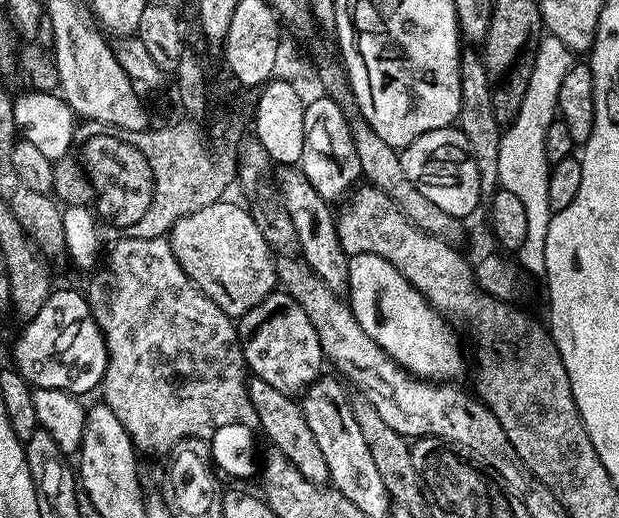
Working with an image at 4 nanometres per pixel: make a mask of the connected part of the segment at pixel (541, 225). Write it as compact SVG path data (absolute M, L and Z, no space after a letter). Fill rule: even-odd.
M548 34L544 35L539 42L538 52L535 53L533 72L530 73L521 109L511 125L504 129L498 152L499 185L502 189L520 197L528 222L524 243L515 254L527 271L539 276L546 273L545 238L553 213L548 200L550 162L545 156L545 132L549 124L556 121L561 83L574 64L575 55L562 44L561 40Z

